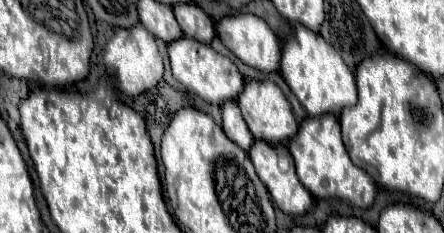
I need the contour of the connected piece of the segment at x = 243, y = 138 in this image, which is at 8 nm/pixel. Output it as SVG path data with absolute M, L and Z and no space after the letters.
M229 100L229 104L221 106L221 112L223 112L223 130L225 130L227 138L231 142L235 142L239 148L243 148L245 152L249 152L255 138L251 136L245 120L237 108L237 102Z

